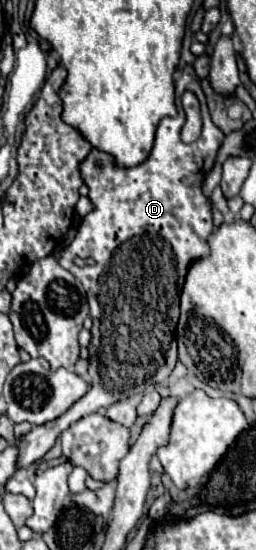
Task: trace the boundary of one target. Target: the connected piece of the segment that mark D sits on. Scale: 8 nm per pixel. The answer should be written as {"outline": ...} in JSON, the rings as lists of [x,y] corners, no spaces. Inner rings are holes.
{"outline":[[[186,65],[176,79],[176,105],[178,115],[166,117],[160,121],[156,129],[156,141],[146,161],[142,161],[136,167],[120,167],[116,165],[114,157],[92,149],[88,157],[80,163],[80,177],[84,177],[84,183],[90,187],[90,201],[94,205],[94,211],[90,211],[74,237],[74,241],[62,251],[60,263],[66,267],[86,289],[88,303],[90,303],[90,315],[94,319],[92,327],[92,341],[90,341],[90,391],[68,409],[62,417],[56,421],[50,421],[48,425],[32,427],[30,433],[24,435],[22,443],[18,445],[18,461],[16,467],[24,469],[32,465],[34,461],[42,459],[48,449],[54,445],[58,435],[74,421],[82,419],[84,415],[96,413],[104,407],[114,405],[120,399],[126,399],[134,393],[152,391],[156,383],[162,383],[170,377],[174,365],[176,365],[176,323],[178,323],[178,305],[180,305],[180,285],[184,285],[186,273],[192,265],[192,261],[198,261],[208,255],[208,237],[214,231],[212,225],[212,209],[208,205],[208,199],[202,191],[202,183],[206,177],[206,171],[212,169],[216,153],[224,141],[224,133],[212,123],[206,97],[200,89],[200,81],[194,73],[192,65]],[[190,89],[200,99],[200,113],[202,113],[202,133],[194,143],[182,143],[180,129],[186,121],[186,115],[180,105],[182,93]],[[74,257],[88,257],[94,261],[94,265],[76,267],[72,263]]]}

